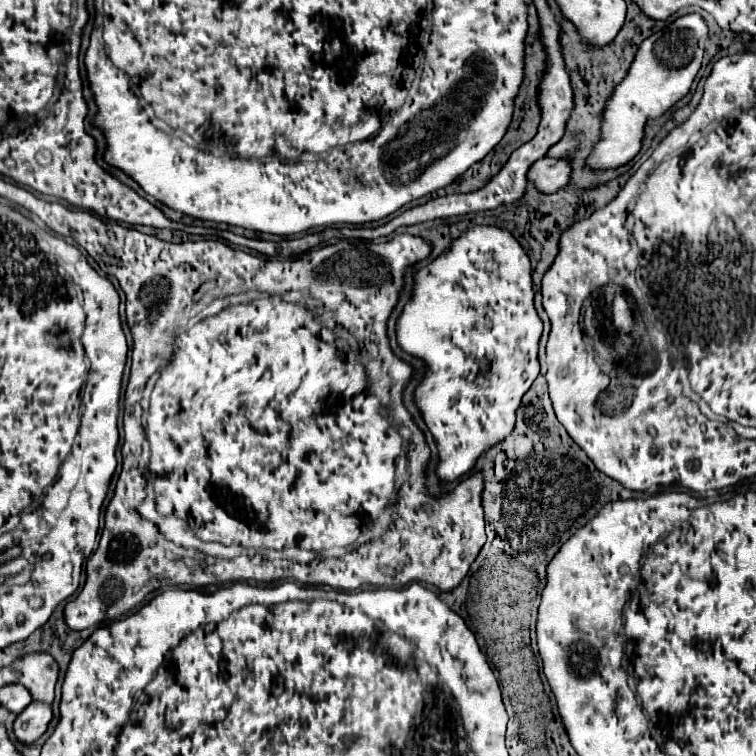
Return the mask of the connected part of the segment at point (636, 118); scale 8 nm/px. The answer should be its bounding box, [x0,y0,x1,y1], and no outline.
[588,14,708,168]

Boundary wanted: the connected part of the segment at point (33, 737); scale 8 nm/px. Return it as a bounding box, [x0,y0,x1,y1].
[14,700,54,744]

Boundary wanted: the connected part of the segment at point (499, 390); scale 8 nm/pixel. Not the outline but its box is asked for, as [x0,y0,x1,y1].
[396,226,543,484]

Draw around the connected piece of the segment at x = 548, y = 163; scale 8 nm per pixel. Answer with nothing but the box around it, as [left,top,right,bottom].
[528,158,572,192]

